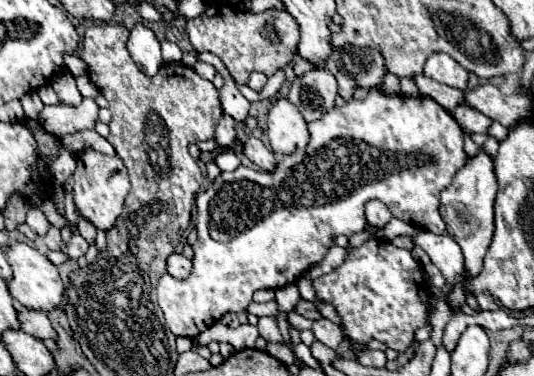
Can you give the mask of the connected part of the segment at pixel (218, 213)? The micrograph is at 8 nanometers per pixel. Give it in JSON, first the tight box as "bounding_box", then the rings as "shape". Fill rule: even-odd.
{"bounding_box":[156,92,466,338],"shape":[[[370,92],[366,100],[350,98],[344,106],[330,108],[322,118],[310,122],[308,130],[310,142],[306,150],[282,156],[274,172],[238,166],[232,172],[222,172],[202,194],[198,194],[198,240],[192,246],[192,272],[186,280],[164,274],[156,288],[166,326],[174,336],[194,338],[210,324],[218,322],[226,312],[244,312],[256,290],[276,290],[300,278],[312,264],[324,258],[334,236],[344,234],[350,238],[364,228],[364,204],[372,198],[386,202],[396,218],[434,234],[444,234],[444,222],[440,222],[438,214],[438,194],[450,186],[454,174],[466,164],[466,152],[462,128],[438,102],[426,96],[408,98]],[[210,232],[224,232],[224,242],[214,240]]]}

